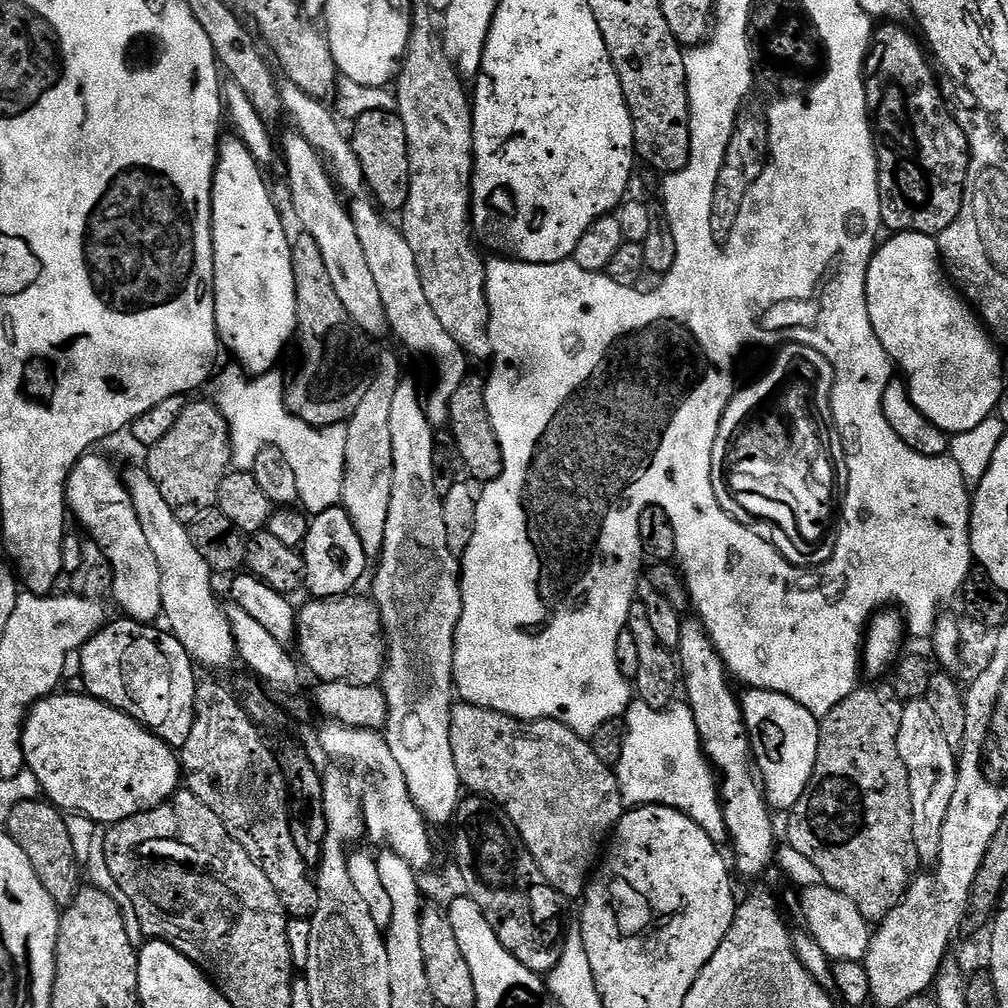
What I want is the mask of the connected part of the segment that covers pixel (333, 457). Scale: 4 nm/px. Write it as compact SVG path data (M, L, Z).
M229 362L223 368L224 365L214 380L214 403L226 418L232 435L232 468L252 472L256 466L256 456L262 449L269 446L277 448L286 454L286 462L290 462L290 467L294 469L299 503L305 513L315 514L337 507L342 501L344 485L347 427L335 424L329 428L315 428L302 422L302 418L291 412L284 402L286 380L279 376L279 371L250 378L235 362Z

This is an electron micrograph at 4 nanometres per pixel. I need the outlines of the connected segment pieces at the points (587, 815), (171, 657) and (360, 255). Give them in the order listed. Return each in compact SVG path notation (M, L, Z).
M456 702L452 705L450 746L454 750L454 762L458 766L461 785L469 793L477 796L487 796L493 804L499 804L503 808L505 814L510 818L510 822L514 822L514 826L520 832L522 842L526 842L526 850L530 850L530 854L534 854L534 862L538 862L538 870L542 870L542 874L546 874L546 882L550 882L550 886L554 886L554 890L560 893L561 897L583 897L584 889L588 887L589 879L601 859L602 849L605 847L610 833L615 829L616 824L623 818L626 811L615 771L606 762L602 762L602 758L598 758L598 754L594 754L591 743L557 720L519 720L482 706Z
M119 618L105 623L100 631L93 634L80 649L80 675L86 678L88 695L95 700L125 712L135 720L142 721L145 728L158 738L162 738L172 748L183 749L186 738L190 738L190 730L196 721L196 685L197 669L194 667L192 655L178 642L171 631L152 624L139 624L136 620Z
M289 130L284 136L282 160L283 156L288 163L288 192L292 195L292 208L304 227L301 228L303 235L318 242L318 250L322 250L322 260L326 262L326 270L330 274L330 282L334 282L334 290L342 306L346 306L346 314L361 333L369 337L377 338L383 332L387 333L388 318L382 306L382 297L378 294L378 285L374 283L374 274L366 262L358 230L354 230L349 205L340 201L341 193L326 167L324 157L314 150L314 146L310 146L310 142L306 142L301 132L295 130Z

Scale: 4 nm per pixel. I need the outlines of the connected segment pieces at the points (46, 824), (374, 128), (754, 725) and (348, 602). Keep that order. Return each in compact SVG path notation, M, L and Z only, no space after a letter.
M47 799L27 800L10 814L6 831L18 846L22 846L22 854L30 858L38 882L46 886L46 894L50 894L56 907L61 910L68 908L82 887L82 869L74 854L74 842L70 842L70 830L66 830L65 813Z
M370 110L370 114L359 116L351 128L352 152L358 154L367 191L372 191L371 199L385 213L403 213L406 198L410 194L410 154L406 142L406 126L402 126L399 112Z
M748 688L740 700L740 709L744 712L744 725L748 727L748 738L752 741L752 755L759 779L762 781L764 799L773 810L791 810L798 798L802 798L808 789L812 772L816 769L818 742L820 741L820 720L806 706L794 702L786 694L778 694L761 688Z
M367 595L326 596L309 599L309 604L299 609L296 621L296 640L300 644L299 659L317 677L320 682L346 682L350 686L366 686L376 684L384 672L386 659L386 641L384 623L380 621L380 612L375 600Z

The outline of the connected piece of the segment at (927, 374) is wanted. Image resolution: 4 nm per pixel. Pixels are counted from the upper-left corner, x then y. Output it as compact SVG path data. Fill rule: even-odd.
M898 232L887 238L889 240L885 244L883 241L872 253L872 261L866 274L866 306L870 310L870 326L874 326L874 334L878 334L878 342L882 342L882 346L888 357L892 359L893 365L899 371L900 368L904 371L902 376L908 385L908 392L912 396L914 406L918 406L918 410L922 410L922 414L926 414L926 418L930 418L930 422L934 422L934 426L938 426L946 434L973 430L979 423L986 422L988 417L995 413L998 398L1002 398L1002 394L1006 391L1004 364L1000 361L999 350L1001 351L1001 349L997 347L993 337L986 331L985 325L978 319L977 313L973 311L968 301L957 291L951 279L946 275L940 259L940 245L937 237L918 234L917 232Z

